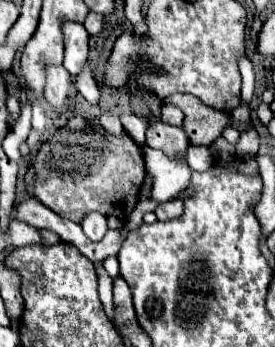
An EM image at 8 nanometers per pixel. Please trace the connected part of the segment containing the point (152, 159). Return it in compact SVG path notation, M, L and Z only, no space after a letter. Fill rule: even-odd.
M143 146L143 152L145 152L147 172L153 176L155 188L151 190L151 196L141 194L141 200L155 198L157 202L167 202L167 200L177 198L179 194L183 194L189 188L191 168L187 168L185 160L169 158L157 150L153 152L147 146Z

